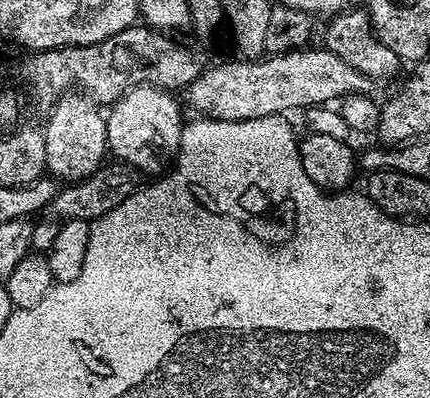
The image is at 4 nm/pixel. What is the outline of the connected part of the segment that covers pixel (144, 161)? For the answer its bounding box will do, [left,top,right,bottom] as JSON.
[105,86,184,176]

